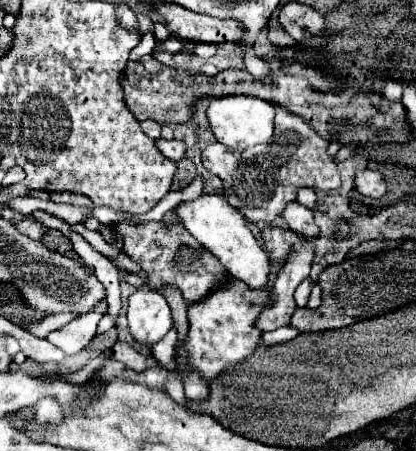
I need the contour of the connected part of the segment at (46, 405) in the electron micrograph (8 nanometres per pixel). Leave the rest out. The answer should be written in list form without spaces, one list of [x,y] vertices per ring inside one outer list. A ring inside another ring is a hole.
[[[43,399],[33,409],[23,411],[19,417],[33,419],[33,413],[35,413],[35,419],[39,423],[47,423],[47,425],[51,425],[51,421],[59,423],[59,419],[61,419],[61,407],[55,403],[55,399]]]

